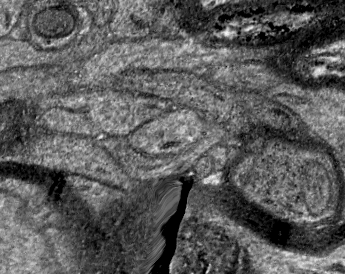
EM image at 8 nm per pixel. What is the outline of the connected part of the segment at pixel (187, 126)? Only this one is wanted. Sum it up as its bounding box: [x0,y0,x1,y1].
[126,107,206,156]

